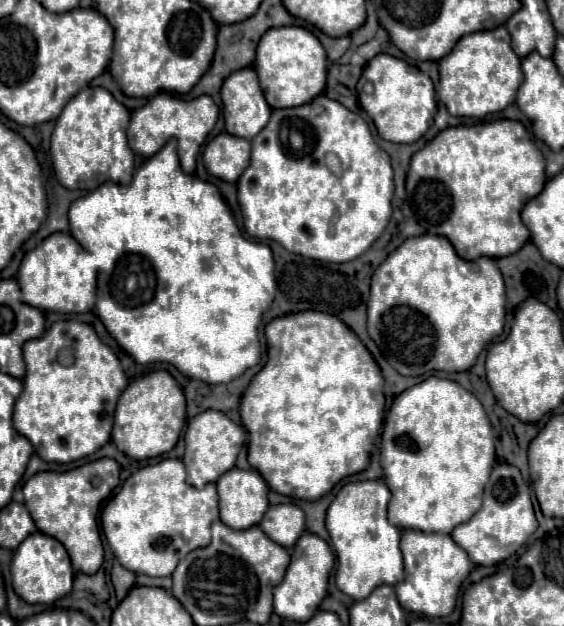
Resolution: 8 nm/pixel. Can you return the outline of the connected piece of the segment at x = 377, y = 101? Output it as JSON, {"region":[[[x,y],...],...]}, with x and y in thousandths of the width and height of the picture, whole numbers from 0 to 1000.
{"region":[[[668,86],[647,105],[644,121],[633,131],[633,147],[637,147],[640,173],[658,185],[679,224],[725,230],[725,227],[743,224],[768,198],[768,185],[775,179],[768,131],[757,118],[722,102],[718,96],[707,96],[690,86]]]}

